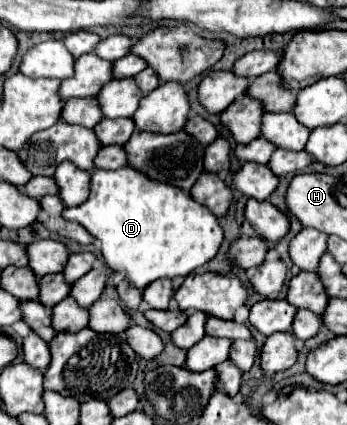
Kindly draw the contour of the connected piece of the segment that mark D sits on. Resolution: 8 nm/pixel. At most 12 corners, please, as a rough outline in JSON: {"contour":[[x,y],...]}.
{"contour":[[132,166],[64,210],[136,288],[188,276],[224,240],[188,192]]}

